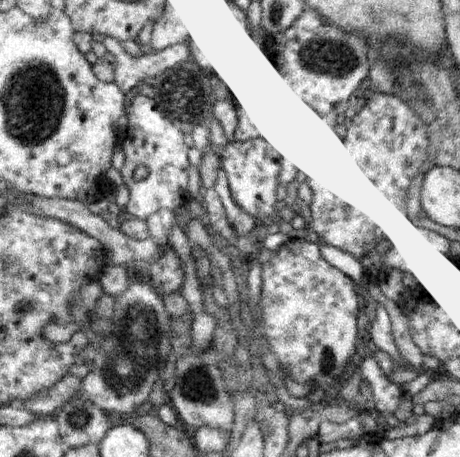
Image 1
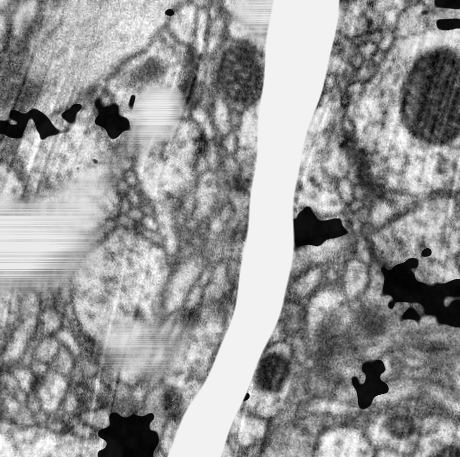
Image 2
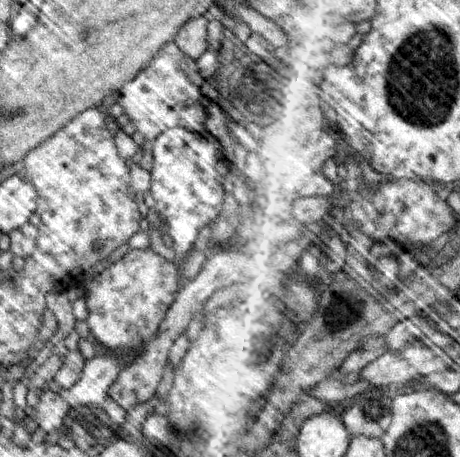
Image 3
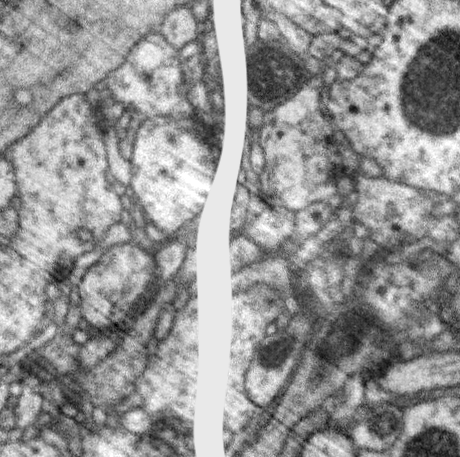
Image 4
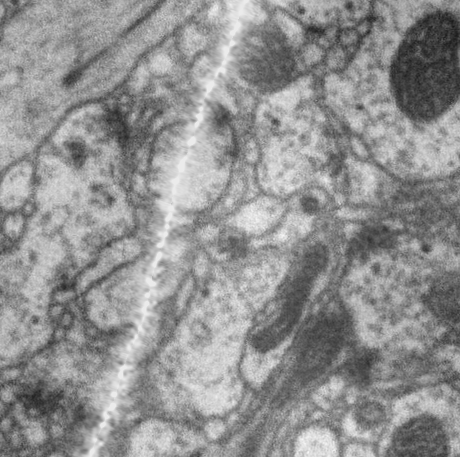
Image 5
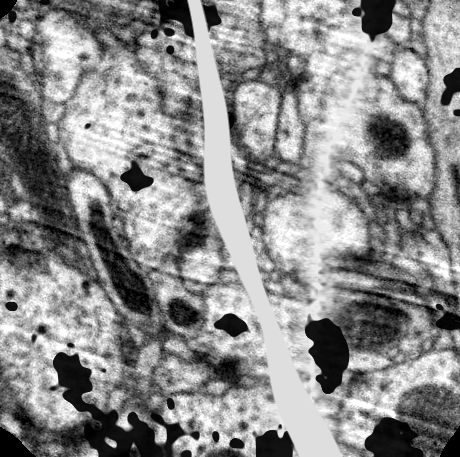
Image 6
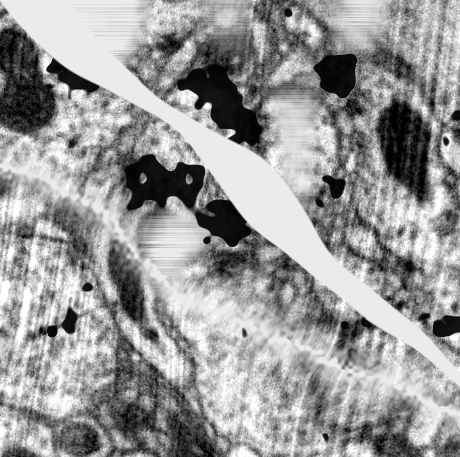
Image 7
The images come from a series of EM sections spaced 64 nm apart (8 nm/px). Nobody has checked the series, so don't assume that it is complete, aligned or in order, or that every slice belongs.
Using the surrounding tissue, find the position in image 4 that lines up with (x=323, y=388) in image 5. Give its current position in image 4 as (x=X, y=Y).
(x=331, y=399)

